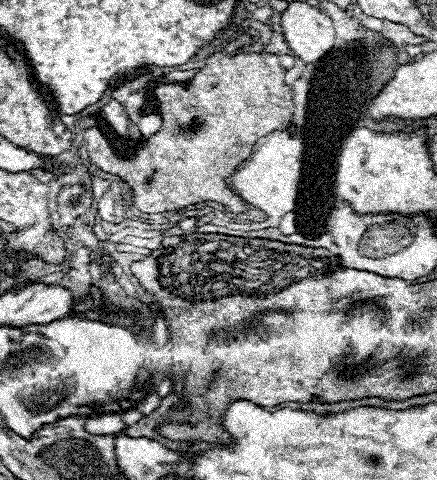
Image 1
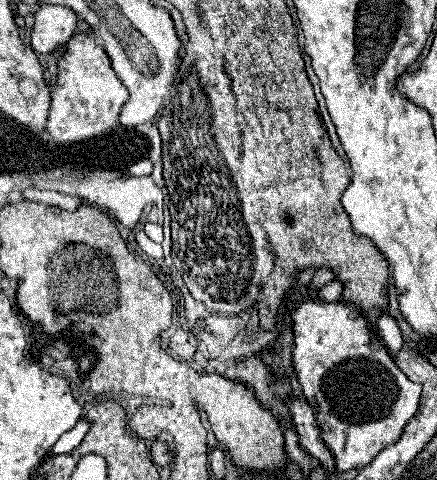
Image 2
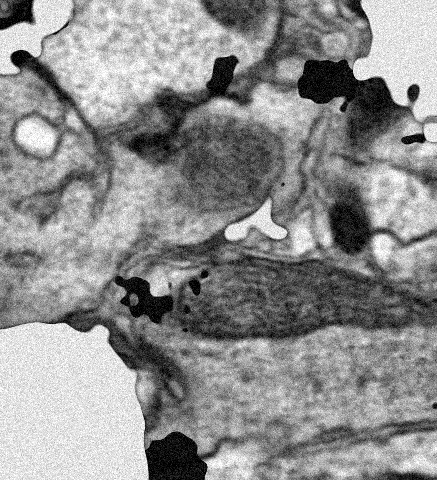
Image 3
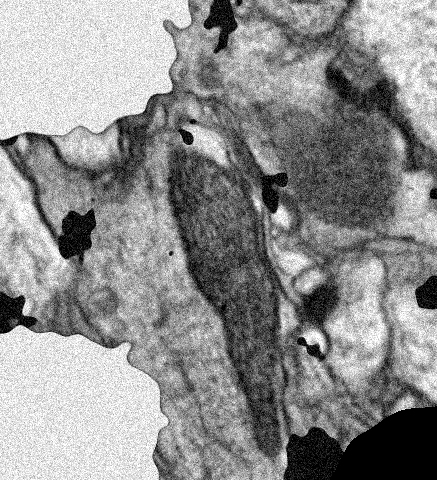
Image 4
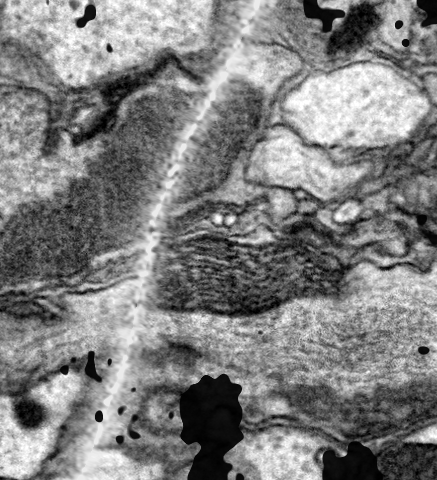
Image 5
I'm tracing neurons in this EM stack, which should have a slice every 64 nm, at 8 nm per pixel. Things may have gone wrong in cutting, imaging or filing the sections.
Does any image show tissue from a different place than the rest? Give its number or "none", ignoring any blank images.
none

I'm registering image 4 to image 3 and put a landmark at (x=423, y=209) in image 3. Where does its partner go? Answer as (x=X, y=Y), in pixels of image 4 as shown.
(x=360, y=369)

